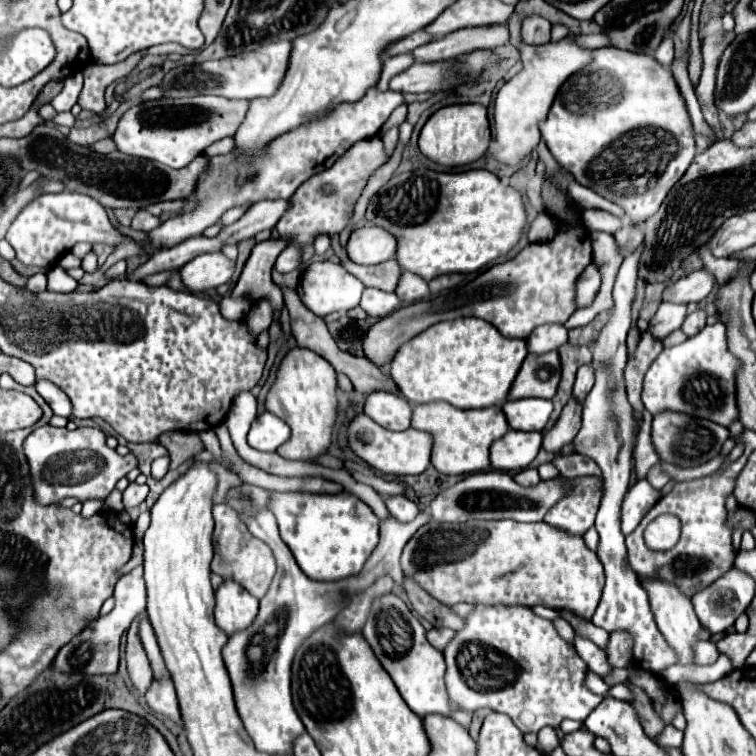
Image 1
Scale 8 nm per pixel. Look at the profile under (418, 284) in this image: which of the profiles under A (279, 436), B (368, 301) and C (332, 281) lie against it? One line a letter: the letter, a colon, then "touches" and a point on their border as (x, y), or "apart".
A: apart
B: touches (397, 298)
C: apart

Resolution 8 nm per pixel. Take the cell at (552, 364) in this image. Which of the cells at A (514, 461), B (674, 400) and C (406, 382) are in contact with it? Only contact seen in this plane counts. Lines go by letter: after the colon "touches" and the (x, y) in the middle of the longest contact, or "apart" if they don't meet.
A: apart
B: apart
C: touches (516, 376)

